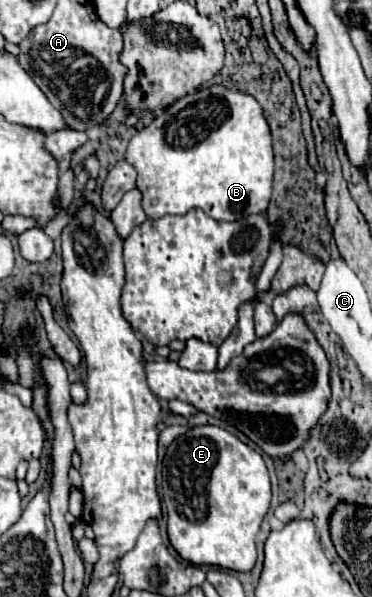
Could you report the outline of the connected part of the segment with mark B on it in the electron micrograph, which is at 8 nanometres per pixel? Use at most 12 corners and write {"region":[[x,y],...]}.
{"region":[[206,87],[130,139],[150,219],[264,213],[252,95]]}

